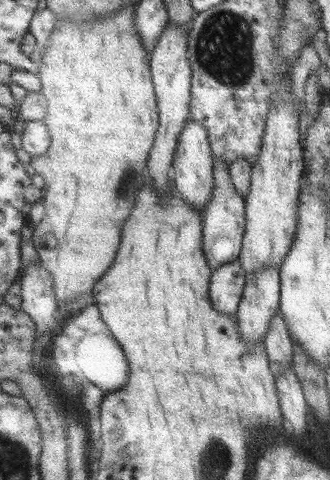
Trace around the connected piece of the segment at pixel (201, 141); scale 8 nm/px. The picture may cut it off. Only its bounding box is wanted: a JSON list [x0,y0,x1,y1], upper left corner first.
[168,116,215,217]

